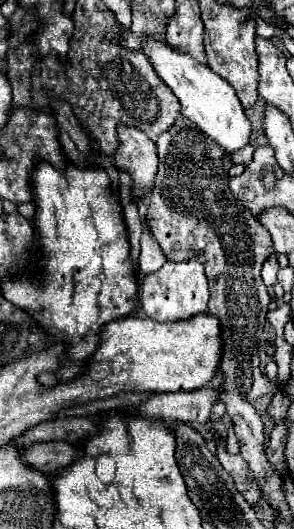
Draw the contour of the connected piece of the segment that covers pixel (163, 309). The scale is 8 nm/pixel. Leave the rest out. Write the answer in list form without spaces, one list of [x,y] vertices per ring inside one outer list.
[[[196,258],[184,262],[166,262],[160,270],[144,276],[140,302],[148,318],[156,322],[180,322],[190,320],[196,314],[204,314],[208,304],[208,280],[204,274],[204,264]]]

